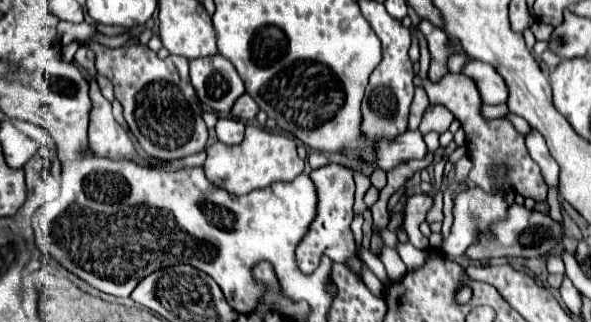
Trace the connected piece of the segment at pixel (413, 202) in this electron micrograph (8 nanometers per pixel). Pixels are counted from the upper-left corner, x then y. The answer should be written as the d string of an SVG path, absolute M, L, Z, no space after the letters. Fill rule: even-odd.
M414 194L408 198L408 204L404 208L404 228L408 232L410 242L414 242L414 246L418 248L418 226L420 222L426 220L428 210L434 206L434 200L426 194Z

